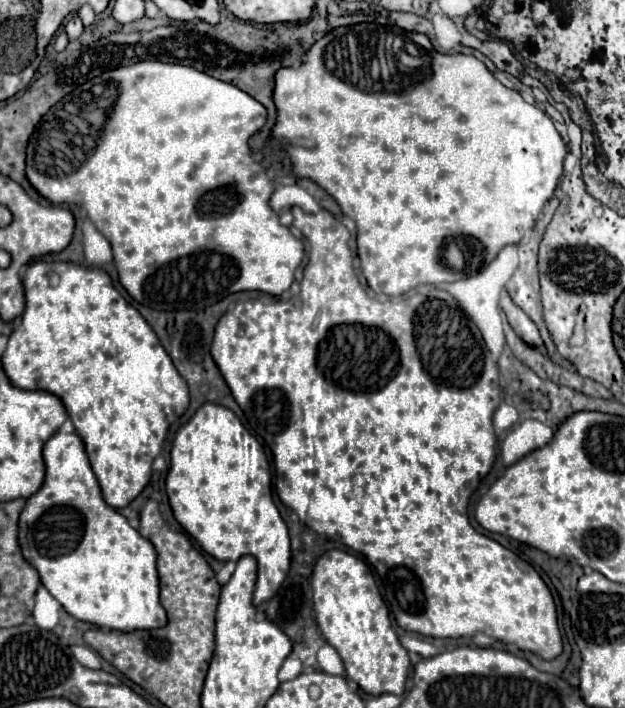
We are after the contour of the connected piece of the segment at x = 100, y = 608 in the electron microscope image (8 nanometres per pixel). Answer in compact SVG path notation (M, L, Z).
M56 432L44 444L44 462L46 480L42 488L26 500L18 524L22 554L38 570L42 584L70 616L82 622L122 632L166 626L166 610L160 604L156 548L150 540L140 536L138 530L134 530L118 510L110 508L104 502L100 484L90 468L82 438L76 432Z

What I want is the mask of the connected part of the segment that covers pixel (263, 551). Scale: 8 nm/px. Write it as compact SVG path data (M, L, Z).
M204 402L196 414L178 428L172 444L170 472L166 478L166 492L176 520L196 538L196 542L214 558L238 560L252 554L258 560L258 580L254 590L254 604L268 602L290 570L290 536L280 512L272 500L272 472L262 444L244 428L240 418L226 406Z

